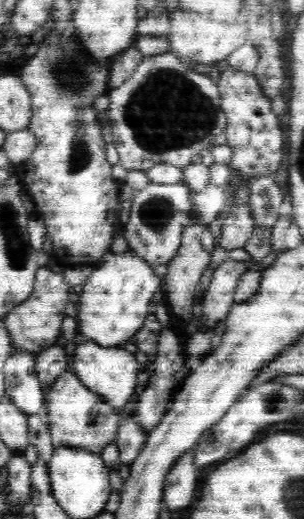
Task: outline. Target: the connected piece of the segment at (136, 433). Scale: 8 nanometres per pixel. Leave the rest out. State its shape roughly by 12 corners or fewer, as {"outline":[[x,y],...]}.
{"outline":[[130,416],[121,419],[114,442],[129,466],[146,443],[147,433]]}

